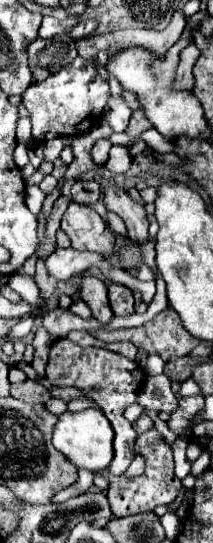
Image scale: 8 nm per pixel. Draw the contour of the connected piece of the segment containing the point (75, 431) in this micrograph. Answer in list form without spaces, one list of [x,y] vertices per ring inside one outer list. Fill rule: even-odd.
[[[87,408],[81,412],[65,412],[59,416],[59,422],[53,430],[53,446],[71,460],[77,468],[85,468],[89,472],[99,472],[109,466],[113,460],[113,428],[109,420],[97,408]]]

